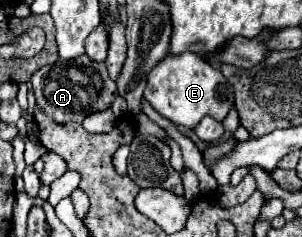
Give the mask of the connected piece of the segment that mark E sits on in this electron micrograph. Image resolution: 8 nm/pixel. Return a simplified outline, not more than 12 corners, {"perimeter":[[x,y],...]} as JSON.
{"perimeter":[[194,53],[168,55],[148,75],[144,99],[194,129],[224,121],[234,91]]}

